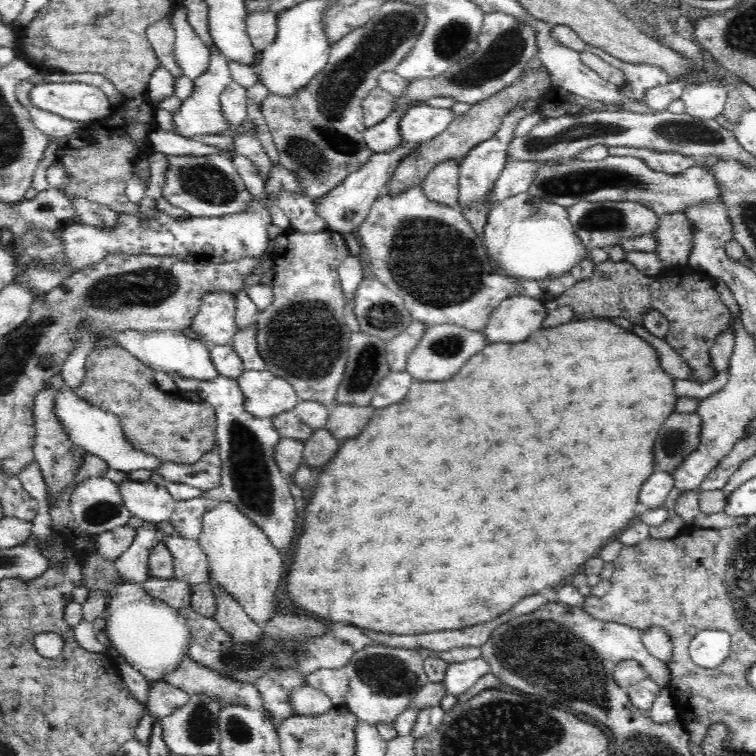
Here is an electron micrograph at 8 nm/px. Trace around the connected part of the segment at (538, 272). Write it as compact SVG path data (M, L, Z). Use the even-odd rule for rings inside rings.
M528 192L510 196L488 211L482 239L487 256L499 271L511 277L533 281L564 276L580 262L590 259L590 254L593 254L594 250L594 247L586 246L582 238L578 238L564 206L532 197Z

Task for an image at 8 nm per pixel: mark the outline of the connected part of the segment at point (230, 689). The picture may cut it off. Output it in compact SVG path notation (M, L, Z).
M188 654L184 655L178 668L166 674L164 679L186 691L188 695L198 691L212 695L220 701L222 707L230 703L244 703L265 713L254 683L225 676L213 668L195 662Z

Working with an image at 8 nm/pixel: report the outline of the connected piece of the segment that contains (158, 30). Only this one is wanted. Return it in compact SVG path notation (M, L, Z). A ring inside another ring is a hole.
M173 12L164 20L152 24L146 34L156 51L161 66L176 79L184 76L184 69L176 60L176 35L169 21L172 16Z

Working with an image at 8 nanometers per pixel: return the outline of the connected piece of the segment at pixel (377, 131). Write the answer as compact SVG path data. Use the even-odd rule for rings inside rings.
M416 102L404 110L398 110L398 112L391 112L385 120L370 126L364 130L364 141L368 146L368 149L372 153L390 152L392 148L396 146L402 146L402 139L400 139L400 119L405 114L406 110L418 105L423 105L425 102Z

